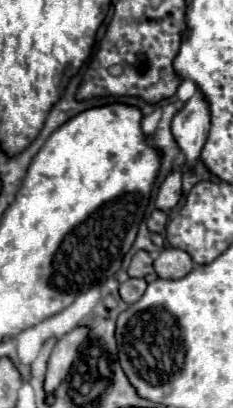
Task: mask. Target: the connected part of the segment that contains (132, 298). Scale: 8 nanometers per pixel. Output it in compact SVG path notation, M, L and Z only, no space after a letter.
M128 278L124 284L120 284L120 296L126 304L138 302L144 290L146 290L146 280L140 280L140 278Z

